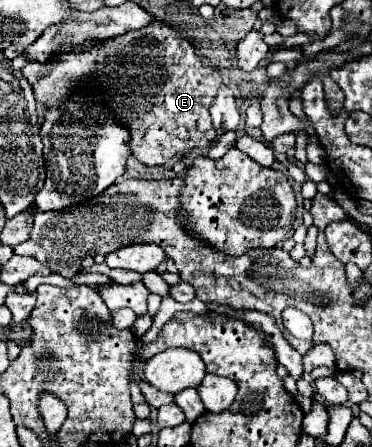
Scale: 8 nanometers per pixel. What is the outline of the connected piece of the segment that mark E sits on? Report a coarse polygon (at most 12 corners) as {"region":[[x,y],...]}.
{"region":[[165,22],[23,76],[39,106],[99,96],[147,166],[215,140],[221,84]]}

